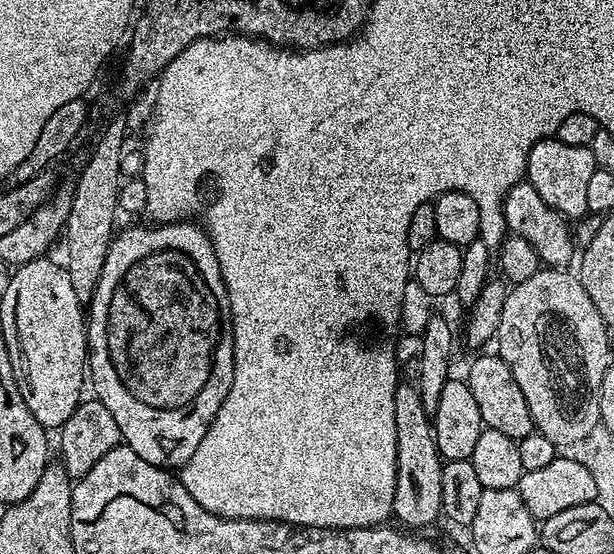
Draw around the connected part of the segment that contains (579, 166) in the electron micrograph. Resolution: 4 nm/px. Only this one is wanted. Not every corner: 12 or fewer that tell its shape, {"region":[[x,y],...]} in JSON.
{"region":[[555,138],[529,151],[527,182],[560,216],[589,212],[595,154]]}

